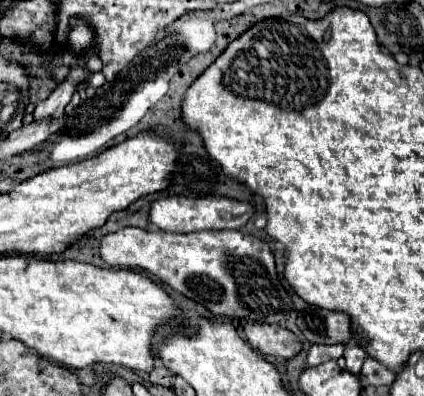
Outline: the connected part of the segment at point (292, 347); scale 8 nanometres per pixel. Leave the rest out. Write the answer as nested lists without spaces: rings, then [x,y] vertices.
[[[248,322],[244,326],[244,334],[248,338],[248,344],[268,356],[276,358],[292,358],[302,350],[302,342],[286,328],[280,328],[278,324],[262,324],[262,322]]]

